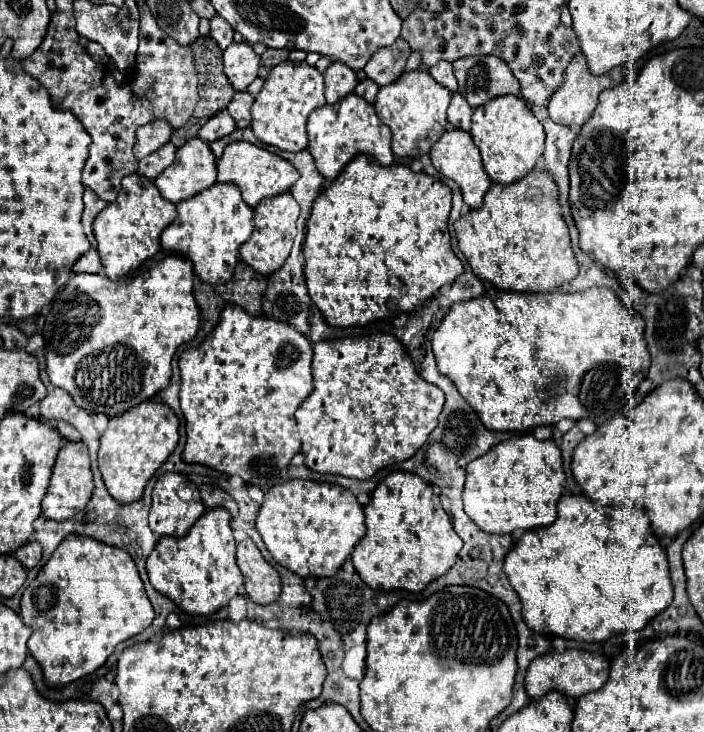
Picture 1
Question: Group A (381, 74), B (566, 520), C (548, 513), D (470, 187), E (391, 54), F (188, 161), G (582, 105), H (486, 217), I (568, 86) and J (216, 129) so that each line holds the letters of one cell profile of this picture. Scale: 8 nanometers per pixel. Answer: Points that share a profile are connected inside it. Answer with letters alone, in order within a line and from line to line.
A E
B
C
D
F
G I
H
J

